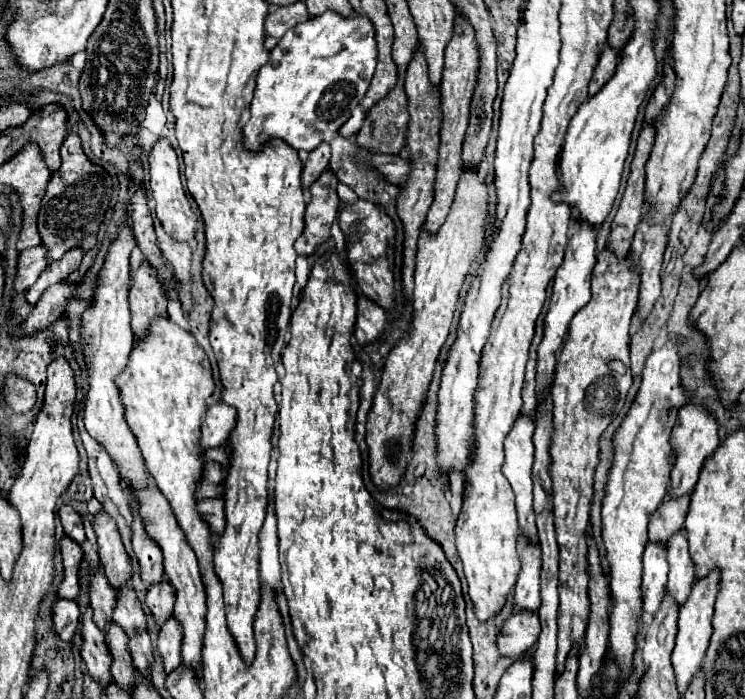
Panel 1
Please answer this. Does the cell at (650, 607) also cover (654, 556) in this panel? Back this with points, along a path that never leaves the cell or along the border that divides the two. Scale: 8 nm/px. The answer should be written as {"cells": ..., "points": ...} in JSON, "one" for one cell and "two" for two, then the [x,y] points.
{"cells":"one","points":[[657,581]]}

